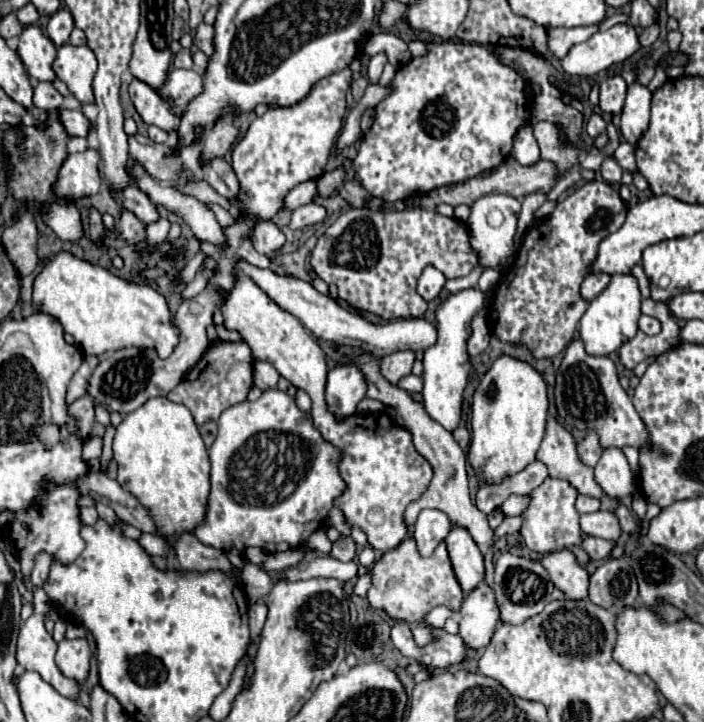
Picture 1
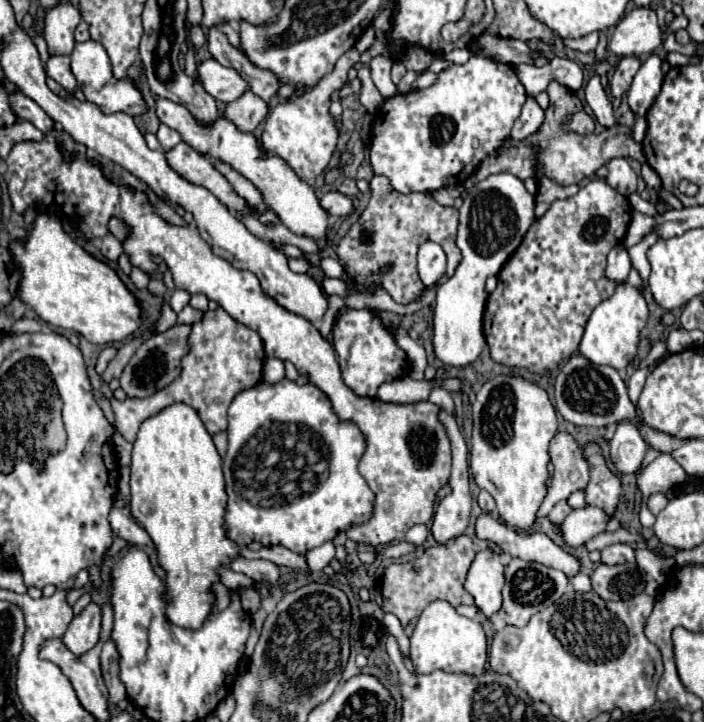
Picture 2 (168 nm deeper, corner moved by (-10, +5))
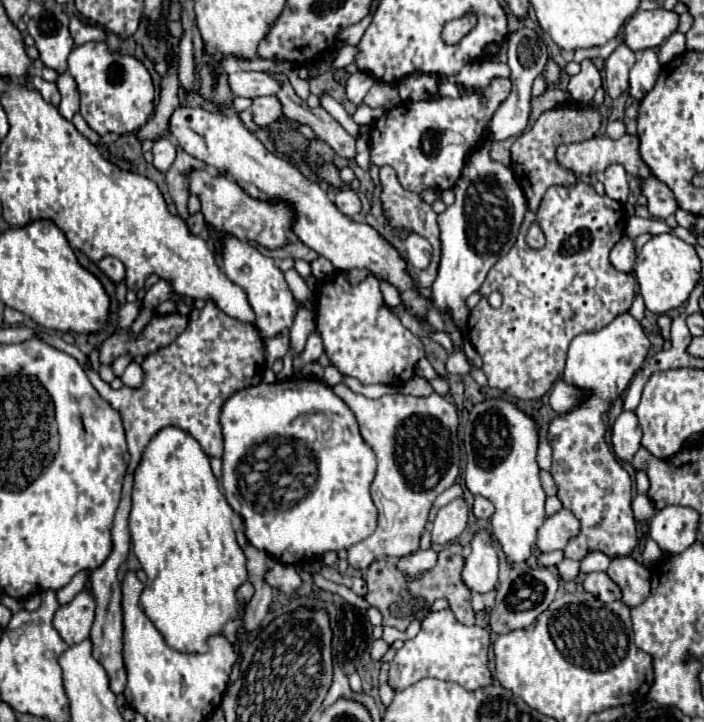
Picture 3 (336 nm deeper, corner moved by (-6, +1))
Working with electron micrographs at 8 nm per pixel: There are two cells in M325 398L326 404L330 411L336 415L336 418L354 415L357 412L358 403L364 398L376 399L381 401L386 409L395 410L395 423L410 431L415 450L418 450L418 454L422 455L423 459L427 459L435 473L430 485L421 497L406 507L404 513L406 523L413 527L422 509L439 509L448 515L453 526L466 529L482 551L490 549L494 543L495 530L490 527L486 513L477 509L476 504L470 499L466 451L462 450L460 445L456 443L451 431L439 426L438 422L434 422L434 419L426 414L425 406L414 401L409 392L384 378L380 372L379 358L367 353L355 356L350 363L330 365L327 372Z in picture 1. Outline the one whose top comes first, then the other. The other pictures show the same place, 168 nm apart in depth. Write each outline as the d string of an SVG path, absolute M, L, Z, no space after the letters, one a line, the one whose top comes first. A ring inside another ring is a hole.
M367 353L355 356L353 362L358 365L359 370L362 370L366 377L368 384L367 398L381 401L386 409L392 408L392 410L395 410L395 423L398 423L401 427L406 427L407 431L410 431L415 450L418 450L418 454L422 455L423 459L427 459L435 473L430 485L421 497L413 503L409 503L406 507L404 513L406 523L413 527L422 509L439 509L439 511L444 511L448 515L453 526L466 529L482 551L490 549L494 543L495 530L490 527L486 513L482 513L477 509L476 504L470 499L466 451L462 450L460 445L456 443L451 431L439 426L438 422L434 422L434 419L426 414L425 406L414 401L409 392L384 378L382 372L380 372L379 358Z
M354 362L330 365L325 387L326 404L336 418L357 412L357 405L367 398L368 384L362 370Z

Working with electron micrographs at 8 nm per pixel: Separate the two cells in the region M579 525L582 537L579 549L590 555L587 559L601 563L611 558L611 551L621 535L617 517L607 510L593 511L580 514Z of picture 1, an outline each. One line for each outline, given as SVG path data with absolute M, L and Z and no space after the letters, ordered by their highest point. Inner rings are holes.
M607 510L580 514L579 525L581 534L589 537L600 537L618 543L621 535L617 517Z
M581 534L581 537L582 541L579 549L584 549L590 555L587 556L588 560L601 563L611 558L611 551L614 549L616 542L601 539L600 537L589 537L584 534Z

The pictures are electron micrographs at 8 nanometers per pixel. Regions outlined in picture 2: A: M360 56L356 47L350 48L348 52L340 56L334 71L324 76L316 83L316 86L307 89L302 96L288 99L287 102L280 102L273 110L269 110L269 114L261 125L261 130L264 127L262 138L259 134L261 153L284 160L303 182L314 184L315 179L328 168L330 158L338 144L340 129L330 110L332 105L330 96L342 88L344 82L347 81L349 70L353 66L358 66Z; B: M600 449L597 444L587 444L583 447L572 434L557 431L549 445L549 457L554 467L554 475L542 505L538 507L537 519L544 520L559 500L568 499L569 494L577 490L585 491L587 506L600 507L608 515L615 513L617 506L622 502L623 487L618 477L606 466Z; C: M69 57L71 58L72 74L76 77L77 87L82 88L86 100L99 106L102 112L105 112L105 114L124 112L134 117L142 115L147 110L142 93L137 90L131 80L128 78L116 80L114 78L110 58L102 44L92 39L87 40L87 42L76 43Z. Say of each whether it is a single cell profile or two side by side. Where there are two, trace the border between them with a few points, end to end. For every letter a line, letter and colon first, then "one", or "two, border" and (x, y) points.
A: one
B: two, border (583, 447), (583, 455), (590, 468), (589, 480), (584, 489)
C: one

